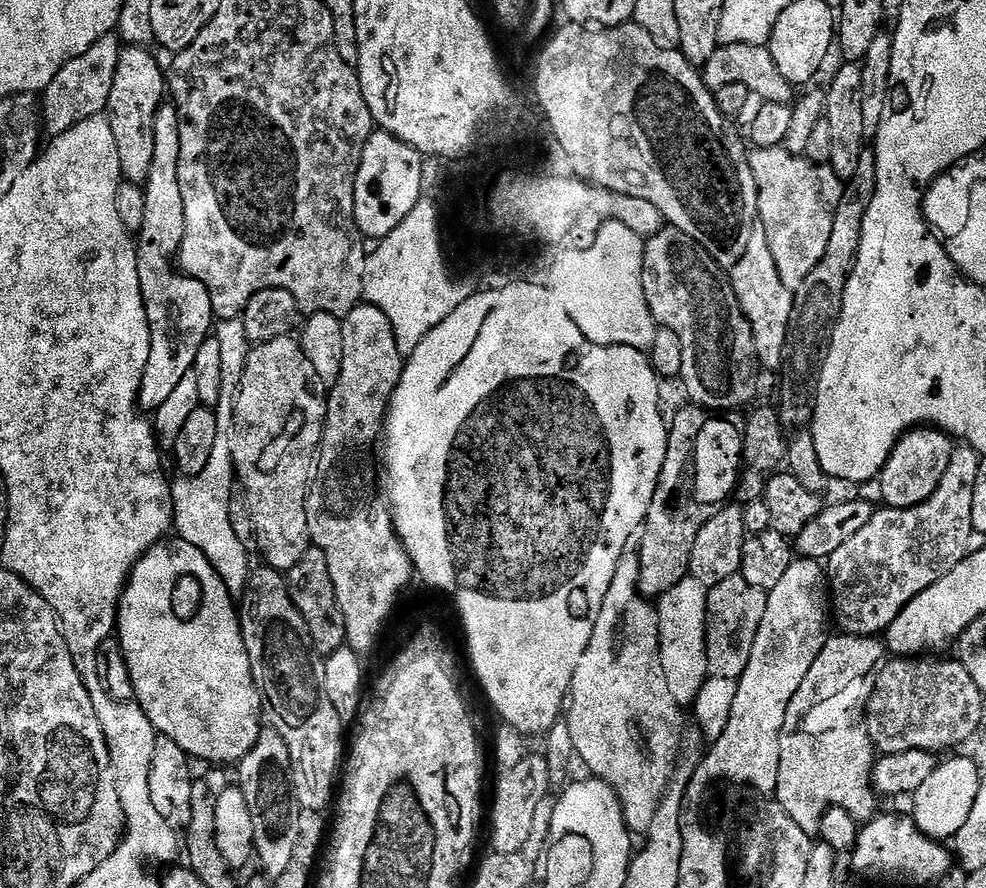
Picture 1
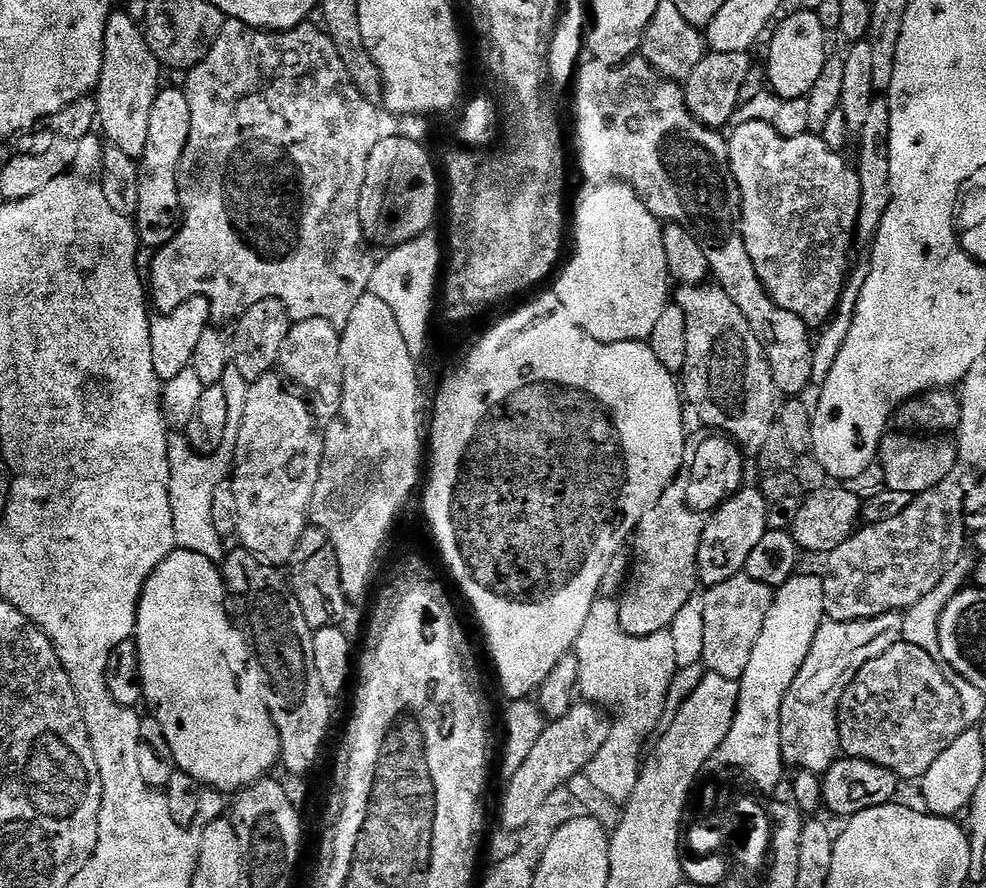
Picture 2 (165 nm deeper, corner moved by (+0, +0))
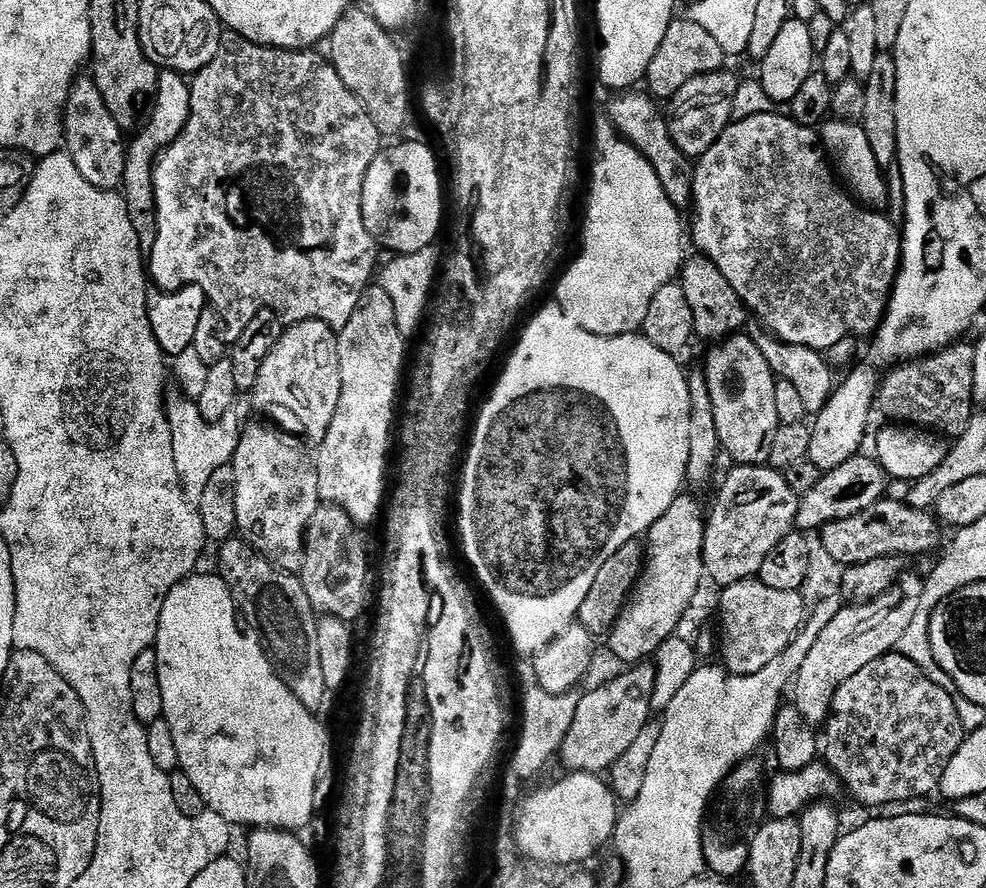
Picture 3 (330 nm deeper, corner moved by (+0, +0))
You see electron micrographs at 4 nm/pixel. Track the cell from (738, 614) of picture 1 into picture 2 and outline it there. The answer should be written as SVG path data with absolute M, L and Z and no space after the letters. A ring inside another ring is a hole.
M747 574L730 578L721 584L713 584L704 596L704 639L703 663L708 672L722 674L722 678L730 678L739 682L751 664L751 655L758 646L759 635L766 626L767 615L770 614L774 589L762 582L754 582Z

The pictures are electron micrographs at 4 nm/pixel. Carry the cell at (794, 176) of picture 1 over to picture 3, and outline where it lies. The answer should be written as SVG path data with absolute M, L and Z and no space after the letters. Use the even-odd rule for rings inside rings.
M760 112L757 116L748 116L745 120L739 120L739 118L733 119L731 124L725 129L724 133L714 141L713 145L706 150L704 156L697 159L694 164L694 171L692 173L692 204L694 209L696 208L696 217L692 220L692 228L690 224L690 240L696 243L695 251L697 253L707 256L710 262L714 262L714 266L718 266L718 270L722 270L722 274L726 278L726 282L730 282L730 286L734 286L734 294L738 294L738 298L742 298L744 307L748 309L749 313L753 317L757 316L759 323L763 325L767 331L771 332L777 340L786 342L787 344L793 344L794 346L806 346L807 348L813 348L815 352L824 354L828 348L834 346L836 342L840 340L853 337L861 338L860 336L871 337L875 333L876 329L879 328L881 320L884 318L884 310L888 302L888 297L892 294L892 285L896 282L896 273L900 266L900 250L902 247L902 236L896 228L891 224L890 221L884 217L885 213L880 210L873 210L864 207L863 204L857 202L849 193L846 191L845 185L838 179L837 173L834 171L821 143L816 128L807 128L792 119L791 115L784 114L779 116L776 112Z

